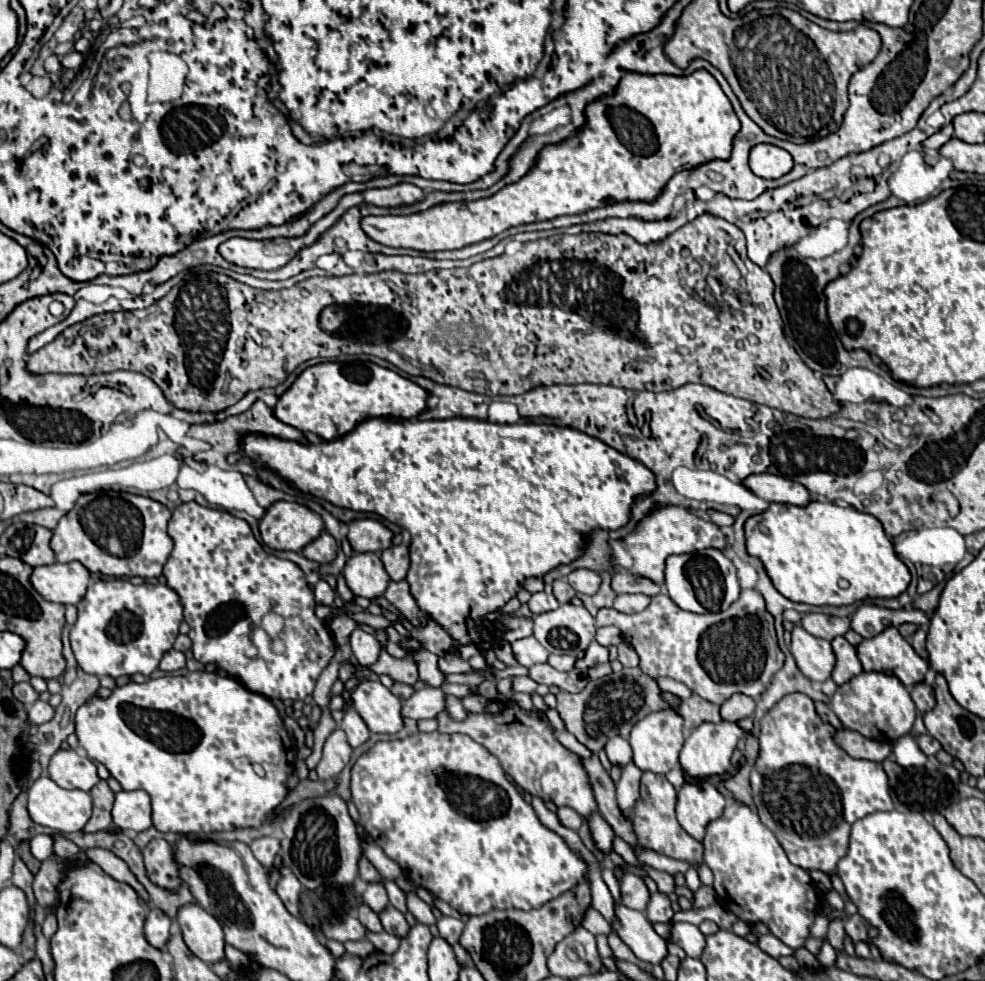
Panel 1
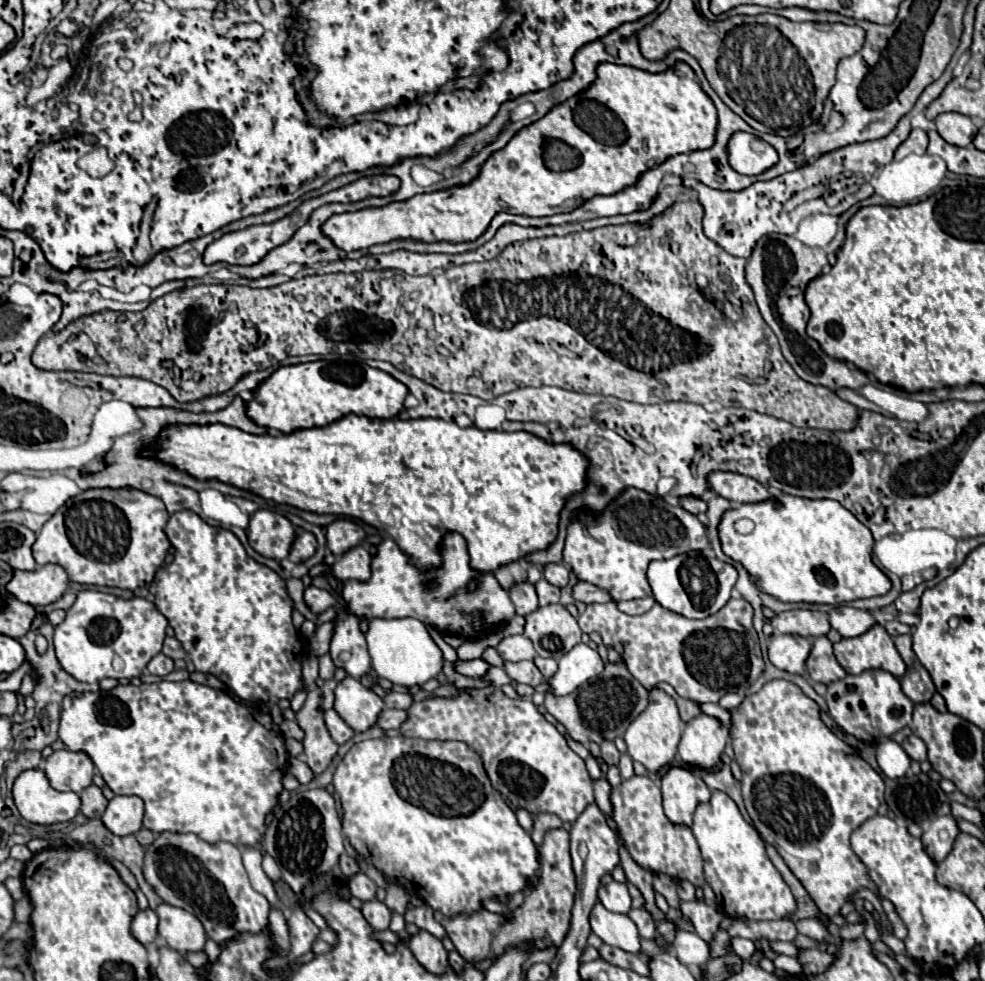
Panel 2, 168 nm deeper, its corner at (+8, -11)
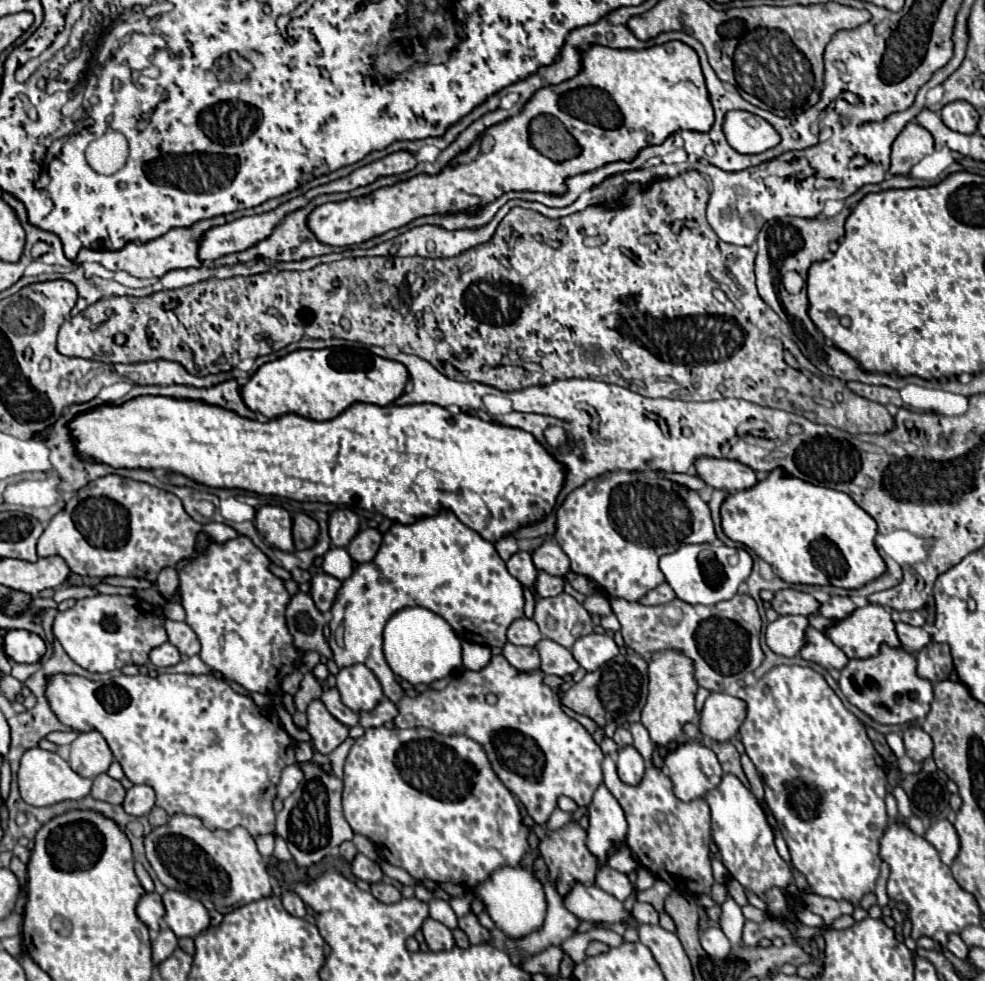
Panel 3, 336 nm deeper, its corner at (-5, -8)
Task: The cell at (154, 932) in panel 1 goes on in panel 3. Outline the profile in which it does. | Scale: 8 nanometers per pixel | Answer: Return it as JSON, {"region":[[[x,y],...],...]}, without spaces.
{"region":[[[145,893],[137,905],[137,915],[139,919],[155,931],[161,931],[161,921],[165,917],[165,907],[163,901],[157,893]]]}

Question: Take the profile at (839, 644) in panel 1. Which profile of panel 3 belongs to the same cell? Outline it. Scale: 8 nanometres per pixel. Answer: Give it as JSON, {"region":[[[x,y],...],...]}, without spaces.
{"region":[[[809,627],[807,637],[809,637],[807,645],[805,645],[805,649],[801,649],[801,657],[805,661],[813,661],[825,669],[837,669],[837,671],[841,671],[849,663],[845,653],[817,629]]]}

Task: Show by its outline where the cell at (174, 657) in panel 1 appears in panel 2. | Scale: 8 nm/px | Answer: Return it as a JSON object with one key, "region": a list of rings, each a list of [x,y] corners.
{"region":[[[162,652],[156,654],[156,656],[148,662],[148,672],[150,672],[150,674],[166,676],[166,674],[172,672],[172,670],[174,670],[174,662],[172,662],[168,656],[164,656]]]}

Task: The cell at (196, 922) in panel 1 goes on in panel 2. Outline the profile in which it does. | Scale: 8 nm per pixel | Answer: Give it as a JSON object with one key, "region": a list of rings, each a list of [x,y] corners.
{"region":[[[164,902],[156,908],[156,914],[160,918],[158,934],[166,940],[170,948],[178,950],[180,954],[204,950],[206,932],[200,920],[196,920],[196,916]]]}

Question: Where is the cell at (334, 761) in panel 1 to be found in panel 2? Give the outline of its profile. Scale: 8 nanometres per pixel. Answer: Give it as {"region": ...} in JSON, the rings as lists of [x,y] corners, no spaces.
{"region":[[[310,654],[302,664],[302,676],[307,692],[304,706],[296,712],[296,722],[304,730],[304,762],[314,770],[314,774],[322,774],[338,752],[338,744],[326,730],[322,718],[322,690],[316,686],[319,677],[318,657]]]}

